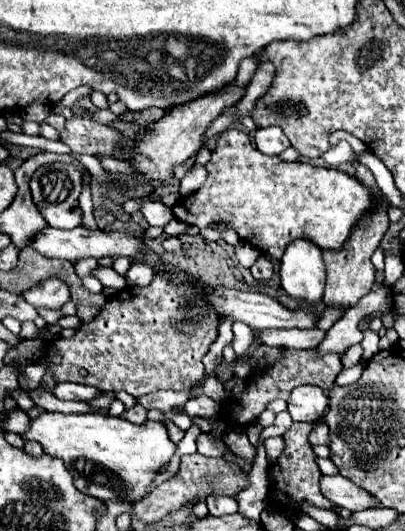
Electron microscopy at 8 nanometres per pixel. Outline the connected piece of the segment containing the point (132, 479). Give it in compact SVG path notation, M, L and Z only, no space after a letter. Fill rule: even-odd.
M40 412L38 418L30 418L30 426L24 434L24 440L34 440L42 444L44 452L56 456L64 462L68 472L74 478L74 486L98 500L114 500L114 502L138 502L144 498L146 488L154 480L160 466L168 464L176 444L170 440L168 430L160 422L146 422L142 426L132 424L124 418L110 418L106 414L88 412L88 414L62 414L62 412Z

